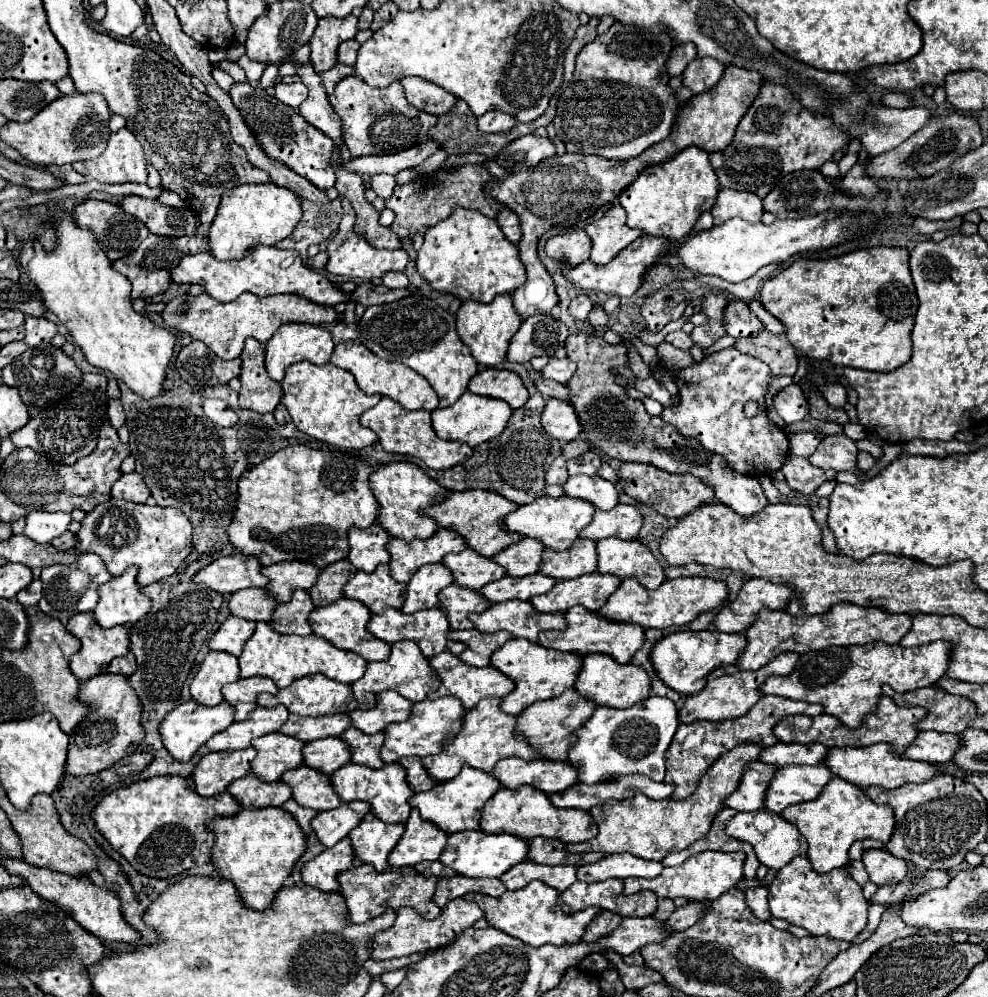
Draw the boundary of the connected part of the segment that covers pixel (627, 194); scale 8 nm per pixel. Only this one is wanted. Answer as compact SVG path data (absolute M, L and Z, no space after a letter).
M691 146L663 164L641 170L637 180L633 180L631 186L627 186L617 196L617 200L627 212L627 224L631 228L639 228L649 236L667 240L685 240L693 230L699 214L713 208L719 190L721 186L715 170L711 168L709 154Z

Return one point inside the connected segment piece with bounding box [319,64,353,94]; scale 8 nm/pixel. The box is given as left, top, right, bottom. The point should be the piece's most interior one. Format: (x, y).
(330, 77)

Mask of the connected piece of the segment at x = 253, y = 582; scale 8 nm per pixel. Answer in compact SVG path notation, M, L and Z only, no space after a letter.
M241 552L219 558L193 576L193 582L203 584L219 594L239 592L243 588L265 588L267 576L261 574L257 556L243 556Z

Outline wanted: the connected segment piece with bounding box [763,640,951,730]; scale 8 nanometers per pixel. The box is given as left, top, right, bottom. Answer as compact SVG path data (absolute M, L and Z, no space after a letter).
M937 640L937 642L925 644L925 646L915 646L915 648L903 648L899 644L891 646L891 644L883 644L883 642L871 642L871 644L863 644L863 646L857 646L857 644L855 646L831 646L823 652L803 654L799 658L795 670L789 676L771 676L763 684L763 692L791 698L791 700L823 704L825 714L837 716L847 728L855 730L855 728L859 728L859 724L863 724L863 716L869 716L879 706L883 684L889 684L895 692L909 692L915 688L931 686L941 676L945 676L949 662L951 662L951 644L947 644L945 640Z

